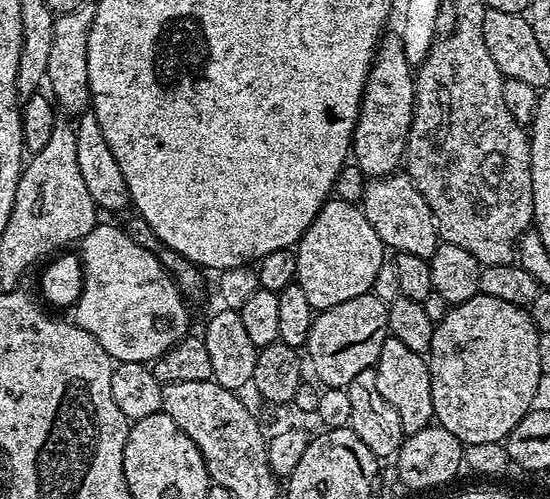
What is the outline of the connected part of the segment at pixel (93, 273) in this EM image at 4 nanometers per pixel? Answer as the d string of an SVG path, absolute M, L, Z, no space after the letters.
M99 223L79 242L79 256L84 277L82 293L72 310L72 320L83 331L95 335L99 347L107 351L114 362L143 361L152 363L173 345L178 345L183 338L190 336L189 309L185 306L187 297L174 280L158 254L151 249L144 249L126 235L120 224L105 225Z

